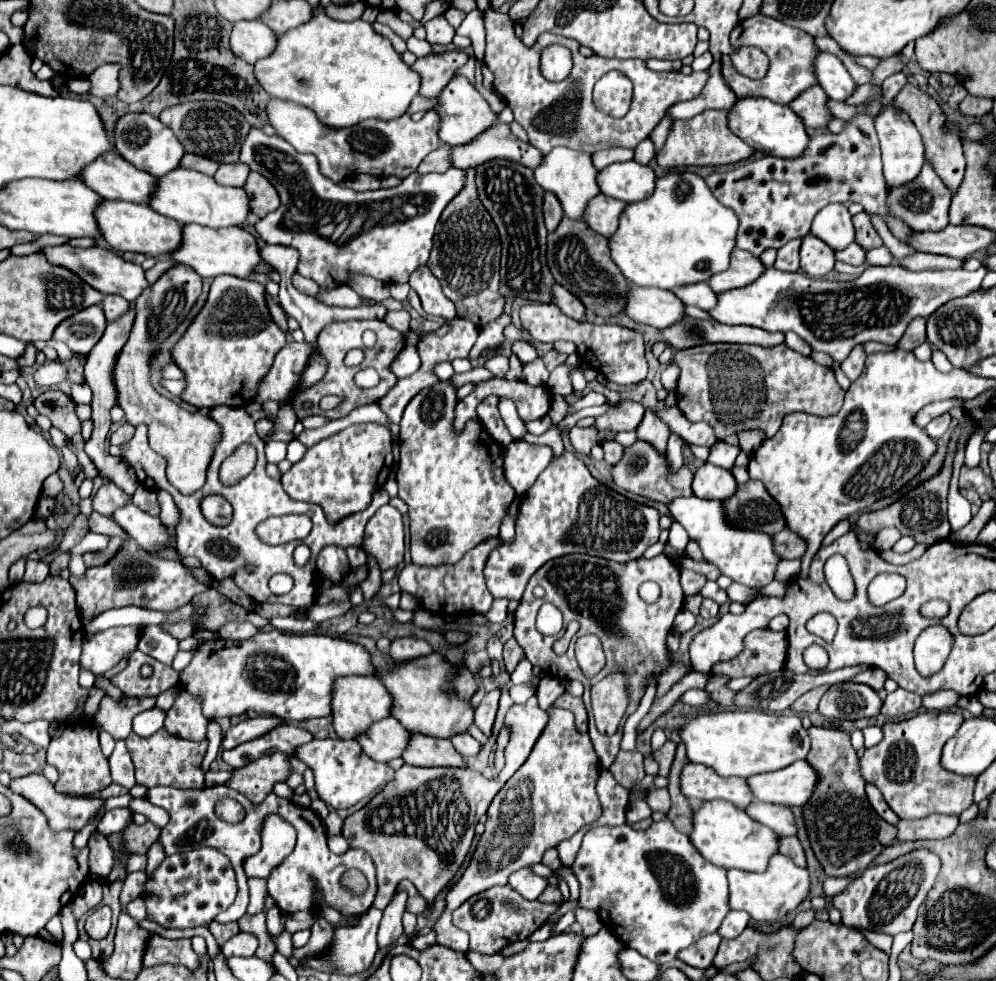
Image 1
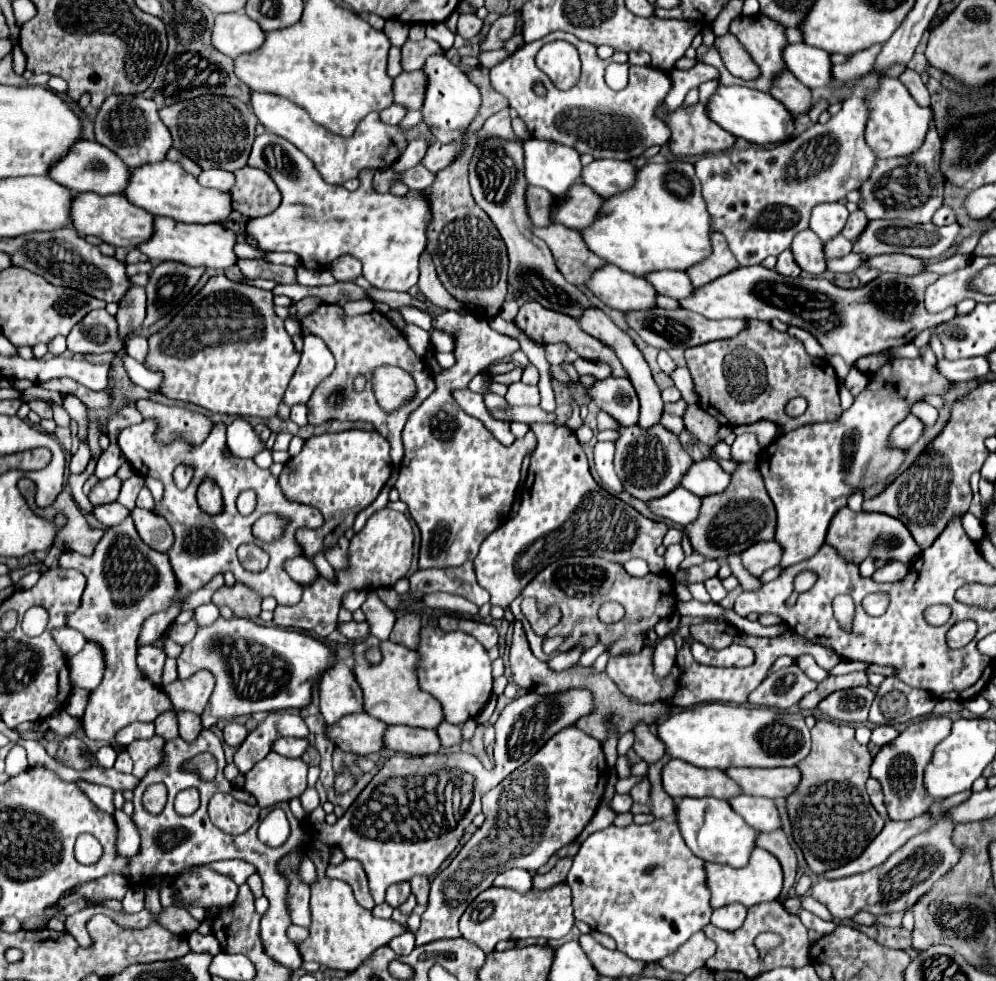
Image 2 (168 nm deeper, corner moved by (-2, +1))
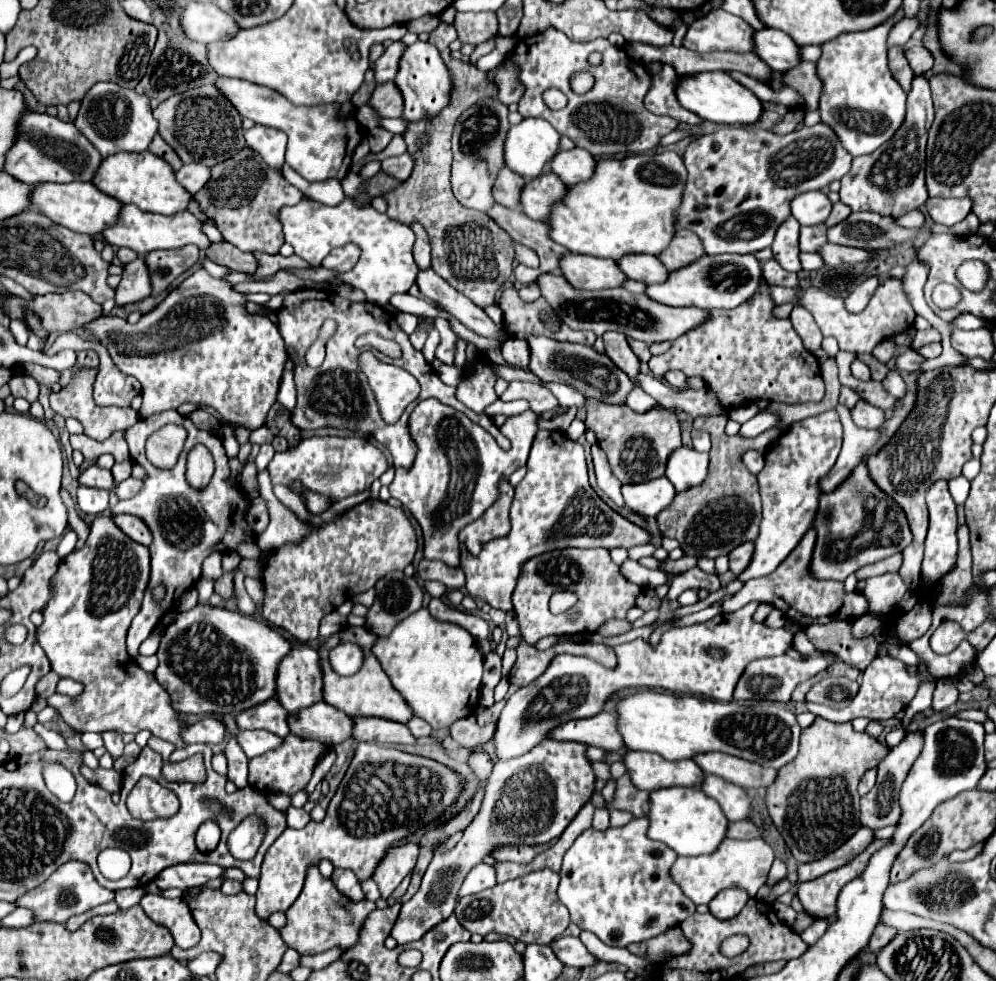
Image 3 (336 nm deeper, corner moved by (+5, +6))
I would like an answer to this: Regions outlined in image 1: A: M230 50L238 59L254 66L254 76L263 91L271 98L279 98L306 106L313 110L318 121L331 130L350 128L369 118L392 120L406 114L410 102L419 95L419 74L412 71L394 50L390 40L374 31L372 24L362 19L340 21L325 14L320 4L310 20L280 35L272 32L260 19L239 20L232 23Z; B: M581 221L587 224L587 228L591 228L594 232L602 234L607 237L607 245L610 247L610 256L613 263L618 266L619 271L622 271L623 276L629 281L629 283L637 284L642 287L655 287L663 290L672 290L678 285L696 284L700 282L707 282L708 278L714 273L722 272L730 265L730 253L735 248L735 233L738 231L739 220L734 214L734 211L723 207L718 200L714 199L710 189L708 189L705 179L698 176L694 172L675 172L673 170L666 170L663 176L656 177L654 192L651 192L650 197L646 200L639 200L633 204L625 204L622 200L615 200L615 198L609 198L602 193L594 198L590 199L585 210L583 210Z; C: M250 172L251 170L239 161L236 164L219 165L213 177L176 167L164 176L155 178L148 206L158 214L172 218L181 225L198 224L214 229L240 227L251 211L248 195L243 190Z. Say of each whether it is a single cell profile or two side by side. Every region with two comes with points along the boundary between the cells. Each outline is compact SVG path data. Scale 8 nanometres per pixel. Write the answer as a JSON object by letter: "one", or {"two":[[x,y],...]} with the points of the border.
{"A":{"two":[[277,35],[273,50],[253,64]]},"B":{"two":[[627,205],[618,217],[617,227],[607,237]]},"C":{"two":[[213,177],[216,182],[222,185],[242,187]]}}

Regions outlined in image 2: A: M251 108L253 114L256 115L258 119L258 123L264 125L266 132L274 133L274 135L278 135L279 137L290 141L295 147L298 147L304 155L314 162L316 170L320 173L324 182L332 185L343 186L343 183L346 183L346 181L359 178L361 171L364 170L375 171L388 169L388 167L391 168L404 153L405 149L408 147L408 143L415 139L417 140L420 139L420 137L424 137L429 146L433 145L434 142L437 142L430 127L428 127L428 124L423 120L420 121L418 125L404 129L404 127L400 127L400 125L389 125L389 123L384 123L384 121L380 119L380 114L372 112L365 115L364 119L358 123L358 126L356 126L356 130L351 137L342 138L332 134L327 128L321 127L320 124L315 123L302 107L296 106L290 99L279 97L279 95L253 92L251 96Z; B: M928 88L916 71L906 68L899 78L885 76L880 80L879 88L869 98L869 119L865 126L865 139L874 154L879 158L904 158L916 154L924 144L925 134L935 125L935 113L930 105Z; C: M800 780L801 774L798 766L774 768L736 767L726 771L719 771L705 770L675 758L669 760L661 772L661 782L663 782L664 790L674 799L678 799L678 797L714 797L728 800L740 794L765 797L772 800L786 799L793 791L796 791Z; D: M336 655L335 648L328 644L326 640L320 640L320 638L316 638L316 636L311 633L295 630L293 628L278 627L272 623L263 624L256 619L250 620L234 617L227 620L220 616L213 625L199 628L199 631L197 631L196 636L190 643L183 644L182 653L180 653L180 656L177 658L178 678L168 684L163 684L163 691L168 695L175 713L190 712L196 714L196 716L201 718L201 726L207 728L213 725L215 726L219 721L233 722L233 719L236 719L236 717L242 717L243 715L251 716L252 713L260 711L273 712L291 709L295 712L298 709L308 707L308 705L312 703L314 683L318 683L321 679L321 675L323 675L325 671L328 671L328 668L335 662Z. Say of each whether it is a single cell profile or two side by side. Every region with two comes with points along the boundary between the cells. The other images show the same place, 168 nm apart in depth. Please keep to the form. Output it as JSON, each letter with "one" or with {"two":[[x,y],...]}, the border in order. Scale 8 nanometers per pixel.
{"A":"one","B":{"two":[[899,78],[900,82],[918,104],[930,108]]},"C":{"two":[[725,771],[735,782],[743,793]]},"D":{"two":[[178,678],[185,678],[200,669],[208,669],[212,673],[214,685],[200,716]]}}

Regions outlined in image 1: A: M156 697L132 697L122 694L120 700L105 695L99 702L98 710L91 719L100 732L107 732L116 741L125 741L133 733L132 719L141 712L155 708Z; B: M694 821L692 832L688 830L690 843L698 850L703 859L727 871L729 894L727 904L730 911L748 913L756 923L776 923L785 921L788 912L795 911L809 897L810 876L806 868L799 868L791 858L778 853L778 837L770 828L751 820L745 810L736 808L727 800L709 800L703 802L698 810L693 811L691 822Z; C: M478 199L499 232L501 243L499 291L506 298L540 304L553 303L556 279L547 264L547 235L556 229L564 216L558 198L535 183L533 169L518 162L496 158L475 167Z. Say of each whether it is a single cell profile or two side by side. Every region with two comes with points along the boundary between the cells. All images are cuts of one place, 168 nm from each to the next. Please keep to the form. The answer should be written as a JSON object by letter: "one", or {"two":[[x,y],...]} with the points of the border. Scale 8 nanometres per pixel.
{"A":"one","B":{"two":[[777,853],[766,862],[766,867],[761,871],[745,871],[734,867],[727,871]]},"C":{"two":[[545,191],[542,198],[542,217],[548,231]]}}

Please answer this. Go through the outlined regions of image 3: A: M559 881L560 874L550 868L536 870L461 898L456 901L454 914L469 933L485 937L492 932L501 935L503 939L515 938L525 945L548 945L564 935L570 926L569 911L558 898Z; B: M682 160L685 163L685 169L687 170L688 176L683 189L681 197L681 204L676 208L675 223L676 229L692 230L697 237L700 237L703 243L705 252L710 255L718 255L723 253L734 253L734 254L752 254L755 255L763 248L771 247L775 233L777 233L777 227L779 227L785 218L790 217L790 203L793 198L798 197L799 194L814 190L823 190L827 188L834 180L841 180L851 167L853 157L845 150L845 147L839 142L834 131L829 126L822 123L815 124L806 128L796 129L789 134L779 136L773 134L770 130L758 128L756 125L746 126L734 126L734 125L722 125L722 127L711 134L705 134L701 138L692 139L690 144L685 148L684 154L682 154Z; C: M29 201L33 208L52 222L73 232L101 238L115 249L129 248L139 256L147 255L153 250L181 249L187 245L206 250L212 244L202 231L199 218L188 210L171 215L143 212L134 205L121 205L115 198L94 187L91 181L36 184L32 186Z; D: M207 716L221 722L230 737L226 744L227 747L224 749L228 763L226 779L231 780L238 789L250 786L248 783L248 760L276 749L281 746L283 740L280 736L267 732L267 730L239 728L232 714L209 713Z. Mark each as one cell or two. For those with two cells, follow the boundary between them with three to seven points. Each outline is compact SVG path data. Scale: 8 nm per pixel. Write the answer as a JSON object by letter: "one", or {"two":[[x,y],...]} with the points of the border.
{"A":"one","B":"one","C":{"two":[[121,205],[116,219],[101,233],[101,237]]},"D":{"two":[[230,739],[233,738],[236,741],[248,759]]}}

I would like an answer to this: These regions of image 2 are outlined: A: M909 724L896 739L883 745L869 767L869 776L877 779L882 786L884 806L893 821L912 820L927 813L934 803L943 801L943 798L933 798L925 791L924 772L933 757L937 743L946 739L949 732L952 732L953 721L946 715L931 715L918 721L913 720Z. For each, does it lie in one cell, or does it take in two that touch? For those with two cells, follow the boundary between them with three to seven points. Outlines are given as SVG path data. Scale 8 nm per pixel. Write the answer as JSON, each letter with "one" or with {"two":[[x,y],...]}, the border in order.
{"A":"one"}

